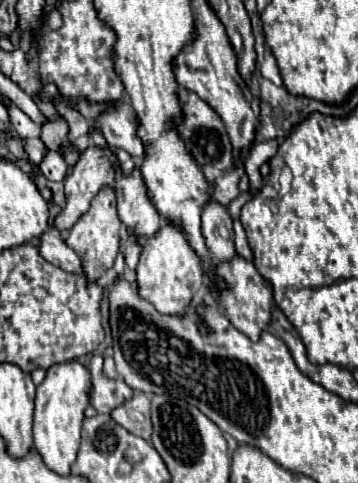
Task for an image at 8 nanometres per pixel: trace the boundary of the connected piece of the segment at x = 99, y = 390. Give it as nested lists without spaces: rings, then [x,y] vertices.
[[[95,354],[89,364],[91,372],[91,388],[89,388],[89,404],[101,412],[109,414],[115,406],[123,404],[133,396],[133,390],[123,382],[123,378],[107,378],[103,374],[103,356]]]

